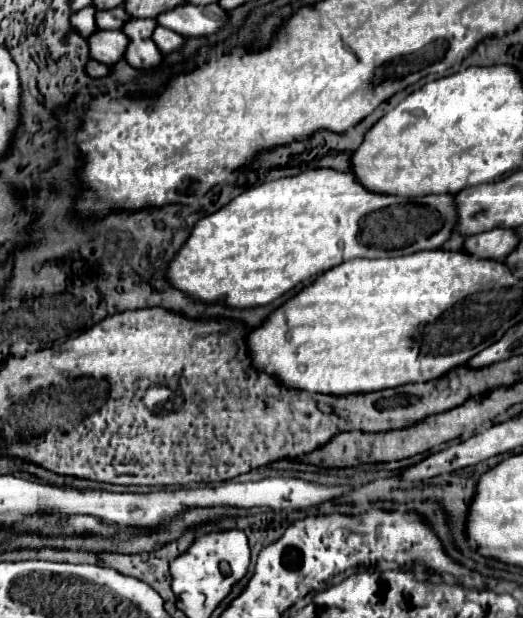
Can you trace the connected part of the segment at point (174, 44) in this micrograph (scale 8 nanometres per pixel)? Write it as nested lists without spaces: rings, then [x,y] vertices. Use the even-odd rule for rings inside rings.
[[[163,26],[155,28],[153,42],[157,44],[157,48],[163,54],[171,54],[171,52],[175,52],[175,50],[179,50],[179,48],[185,46],[185,38],[181,34],[177,34],[177,32],[169,30],[169,28],[163,28]]]

